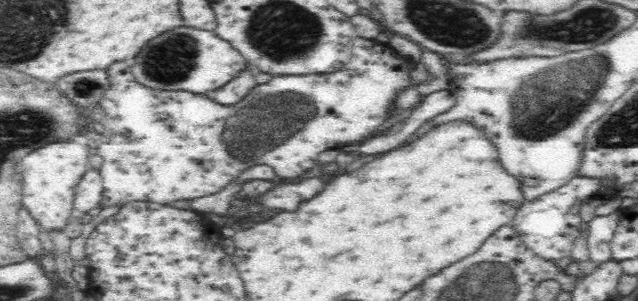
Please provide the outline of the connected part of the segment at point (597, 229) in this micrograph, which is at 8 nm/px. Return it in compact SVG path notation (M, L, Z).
M621 211L613 212L609 215L595 216L585 226L586 246L588 247L588 260L595 265L611 261L611 251L609 239L611 233L615 231L617 223L621 218Z

